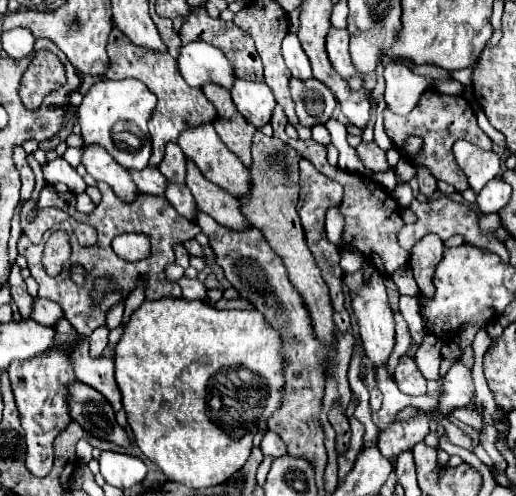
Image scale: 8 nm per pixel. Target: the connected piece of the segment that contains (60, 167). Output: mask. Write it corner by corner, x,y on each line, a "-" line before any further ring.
58,157
54,161
46,161
42,165
42,173
44,173
44,179
46,179
48,185
52,185
52,183
66,183
72,193
82,193
86,189
84,179
62,157

